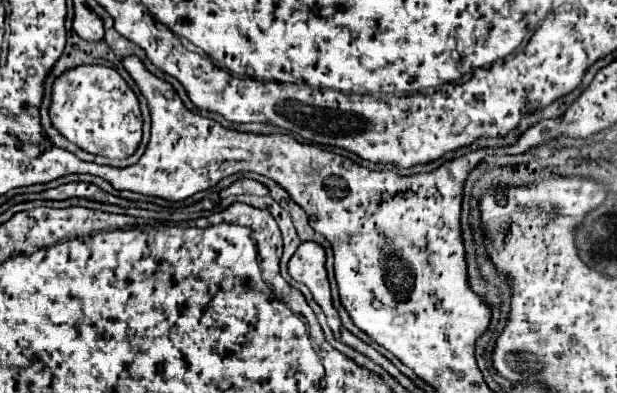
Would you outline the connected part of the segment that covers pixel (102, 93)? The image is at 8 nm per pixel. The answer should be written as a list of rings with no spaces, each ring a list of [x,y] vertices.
[[[81,65],[63,73],[53,85],[53,103],[49,115],[53,127],[63,137],[93,155],[127,159],[141,143],[143,119],[137,95],[115,69],[105,65]]]

